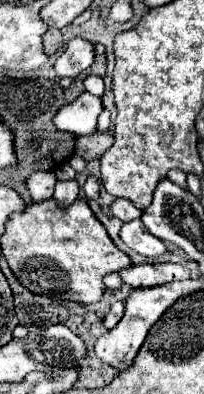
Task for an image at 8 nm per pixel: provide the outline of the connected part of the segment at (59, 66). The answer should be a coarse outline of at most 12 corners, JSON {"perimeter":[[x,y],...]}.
{"perimeter":[[71,38],[55,62],[59,78],[93,64],[93,44]]}

